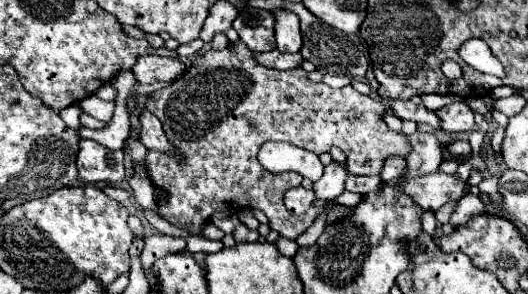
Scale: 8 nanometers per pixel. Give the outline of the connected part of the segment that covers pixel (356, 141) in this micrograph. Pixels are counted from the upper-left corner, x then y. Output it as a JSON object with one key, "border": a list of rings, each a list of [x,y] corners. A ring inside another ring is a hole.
{"border":[[[242,41],[230,43],[222,51],[206,51],[192,59],[192,65],[168,87],[148,95],[146,109],[162,121],[162,127],[170,139],[176,143],[180,151],[184,151],[184,163],[176,163],[176,159],[168,159],[168,155],[160,155],[156,151],[148,153],[148,169],[152,175],[154,187],[168,195],[168,203],[160,205],[160,215],[172,225],[192,225],[192,233],[200,233],[200,227],[210,219],[214,211],[236,213],[240,207],[258,207],[266,213],[270,229],[286,239],[296,239],[302,235],[316,215],[318,208],[311,207],[306,215],[288,215],[282,199],[284,193],[302,183],[300,173],[270,173],[260,167],[256,155],[262,143],[266,141],[288,141],[300,149],[312,151],[316,155],[328,153],[332,147],[338,147],[346,153],[348,171],[354,175],[378,175],[384,157],[388,155],[406,155],[408,143],[404,135],[396,137],[384,123],[386,105],[382,101],[374,101],[368,95],[360,95],[352,85],[342,89],[332,89],[326,83],[314,83],[308,79],[304,69],[278,71],[264,67],[256,61],[254,51],[250,51]]]}

